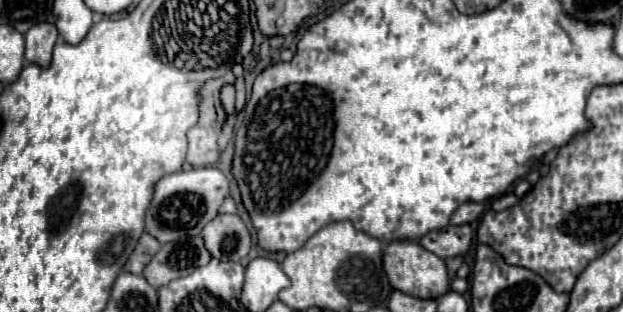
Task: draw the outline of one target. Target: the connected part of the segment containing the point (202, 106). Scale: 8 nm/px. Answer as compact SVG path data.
M228 71L224 77L208 79L198 89L198 123L188 131L188 155L186 161L192 167L208 167L214 165L214 151L216 161L220 157L218 149L218 135L222 123L226 119L226 111L220 105L220 89L226 83L234 83L234 75Z

